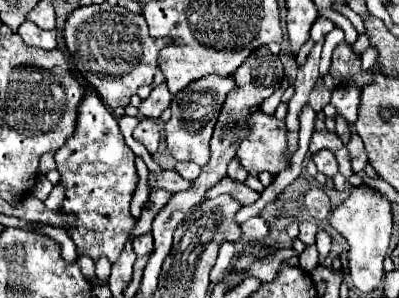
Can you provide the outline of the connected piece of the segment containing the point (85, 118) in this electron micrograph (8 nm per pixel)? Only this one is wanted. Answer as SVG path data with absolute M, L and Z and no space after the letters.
M90 86L78 110L76 132L54 158L60 172L60 186L66 188L60 212L76 218L74 226L68 226L66 232L74 240L76 250L80 250L78 254L90 256L92 260L106 256L114 264L124 246L132 240L132 230L138 222L138 218L130 214L130 200L138 184L134 166L136 156L124 142L116 118Z

